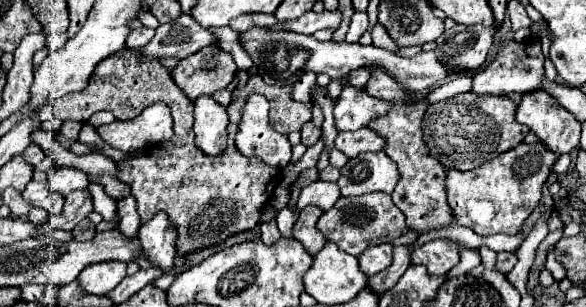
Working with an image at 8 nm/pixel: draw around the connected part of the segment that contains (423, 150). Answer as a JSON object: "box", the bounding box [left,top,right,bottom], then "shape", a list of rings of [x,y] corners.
{"box":[363,68,453,232],"shape":[[[381,68],[371,70],[371,78],[367,80],[363,90],[373,98],[393,102],[393,108],[387,114],[377,116],[367,126],[369,126],[369,130],[373,130],[373,132],[377,132],[379,136],[385,138],[383,152],[399,168],[401,178],[399,178],[391,196],[393,196],[393,204],[397,204],[399,210],[405,214],[407,226],[411,230],[423,232],[423,230],[433,230],[433,228],[441,228],[441,226],[451,224],[453,214],[451,214],[451,208],[447,204],[447,190],[445,190],[447,170],[443,168],[443,164],[435,156],[429,154],[429,148],[423,140],[421,120],[423,120],[425,110],[427,110],[429,104],[423,98],[417,98],[411,92],[405,92],[399,86],[399,82]]]}

